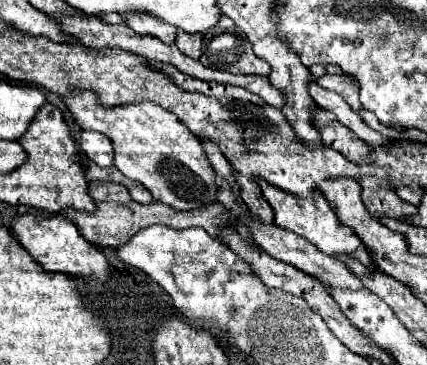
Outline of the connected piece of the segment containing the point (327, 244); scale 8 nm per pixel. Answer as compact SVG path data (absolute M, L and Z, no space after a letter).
M257 178L257 184L261 186L263 190L263 196L265 200L271 204L273 212L275 212L275 224L281 226L281 228L287 228L303 238L307 238L311 244L315 244L323 254L329 254L329 256L337 256L337 254L345 254L345 256L355 256L357 260L363 260L367 262L367 266L373 266L371 264L371 258L367 254L367 250L363 248L361 240L343 224L339 224L339 218L337 214L333 212L333 208L329 206L329 202L323 196L320 191L315 191L311 197L302 198L291 194L291 192L283 192L271 184L267 184L265 180Z

